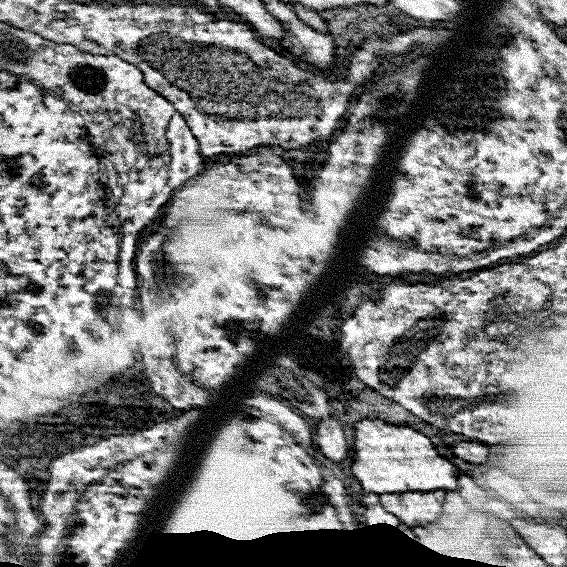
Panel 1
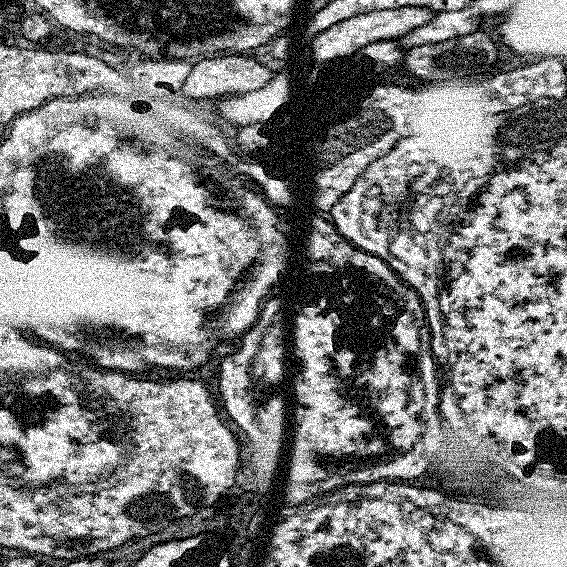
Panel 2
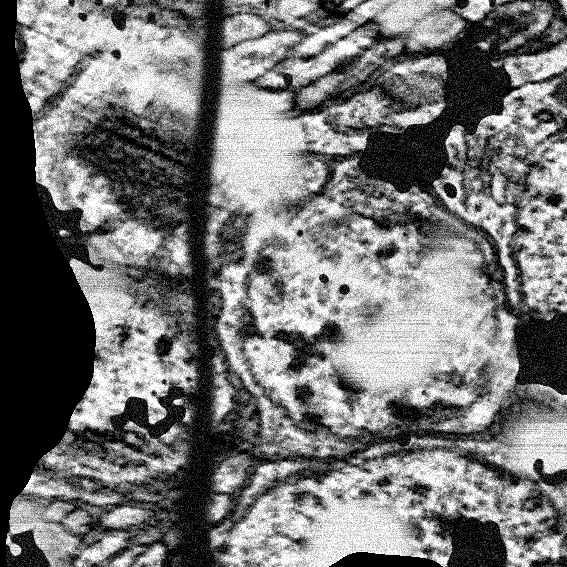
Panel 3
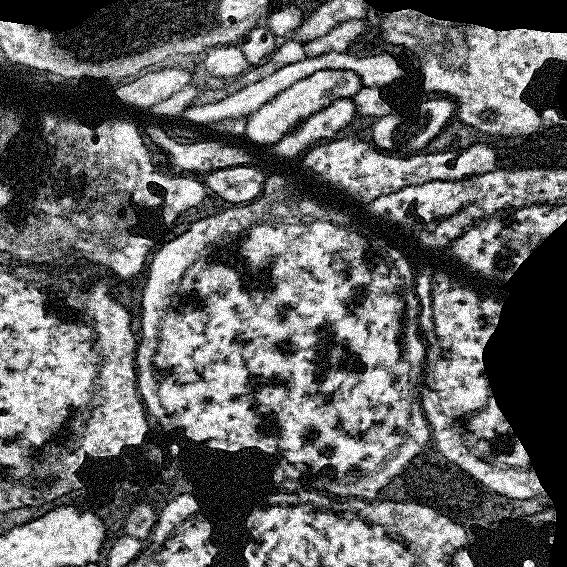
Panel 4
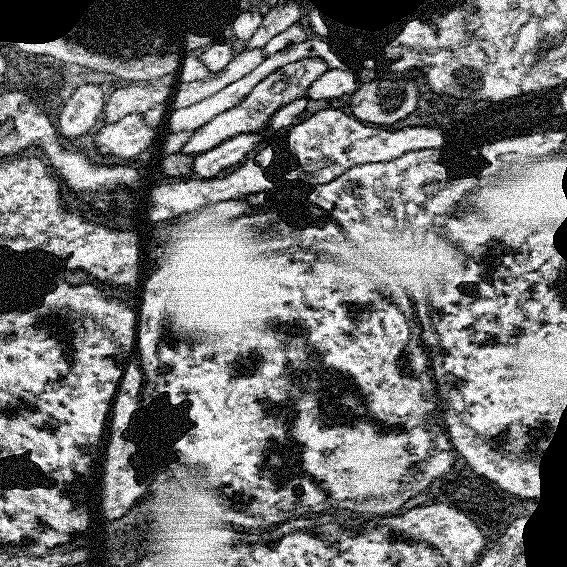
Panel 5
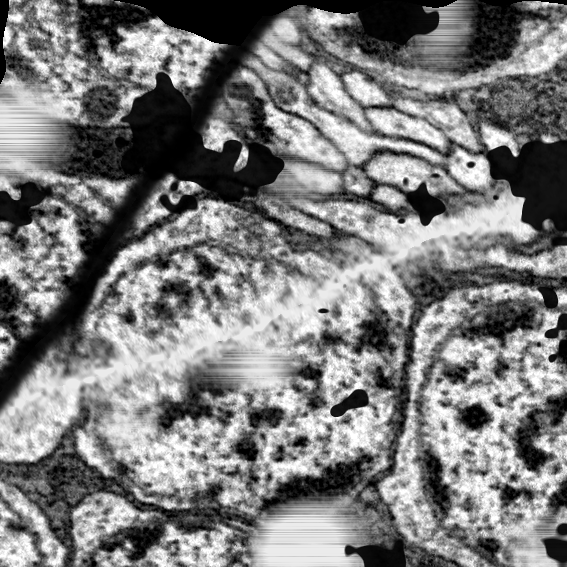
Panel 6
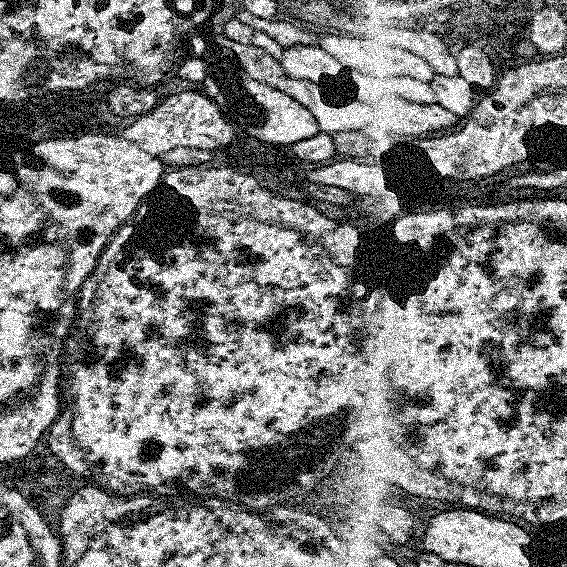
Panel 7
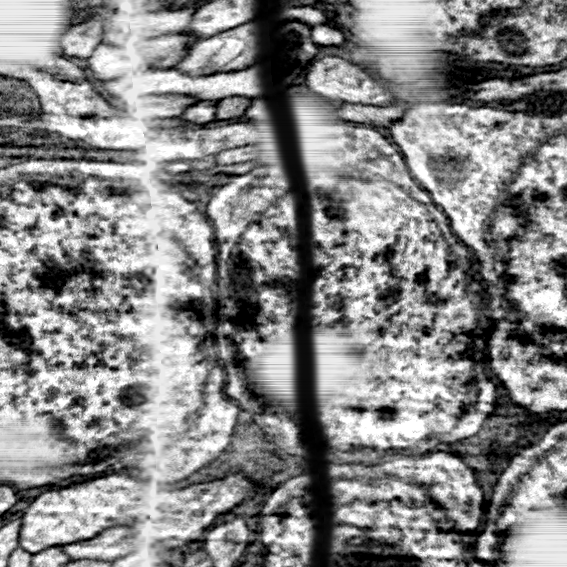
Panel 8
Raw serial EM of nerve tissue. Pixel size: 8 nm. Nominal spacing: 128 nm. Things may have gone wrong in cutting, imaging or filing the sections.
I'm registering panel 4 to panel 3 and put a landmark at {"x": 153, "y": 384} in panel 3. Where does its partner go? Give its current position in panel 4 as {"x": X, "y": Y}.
{"x": 24, "y": 396}

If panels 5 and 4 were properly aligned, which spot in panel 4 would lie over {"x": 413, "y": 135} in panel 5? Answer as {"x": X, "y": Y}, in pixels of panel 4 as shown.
{"x": 422, "y": 173}

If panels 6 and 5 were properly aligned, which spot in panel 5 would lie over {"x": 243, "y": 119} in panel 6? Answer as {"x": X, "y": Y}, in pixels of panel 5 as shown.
{"x": 277, "y": 121}

